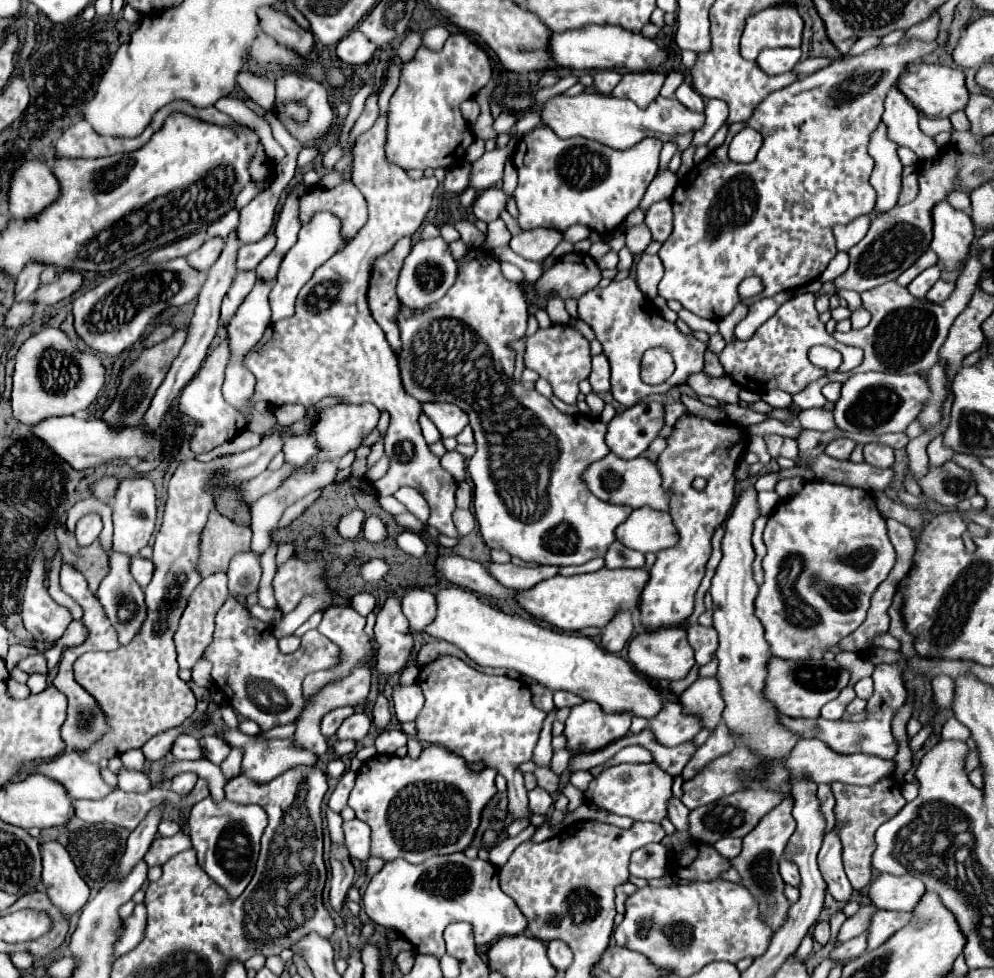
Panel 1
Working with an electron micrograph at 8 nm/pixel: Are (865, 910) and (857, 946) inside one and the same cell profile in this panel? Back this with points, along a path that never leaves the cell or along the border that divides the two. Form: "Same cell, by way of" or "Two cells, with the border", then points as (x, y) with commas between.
Two cells, with the border (836, 944), (848, 942), (850, 939), (856, 938), (858, 937), (858, 935), (867, 932)

